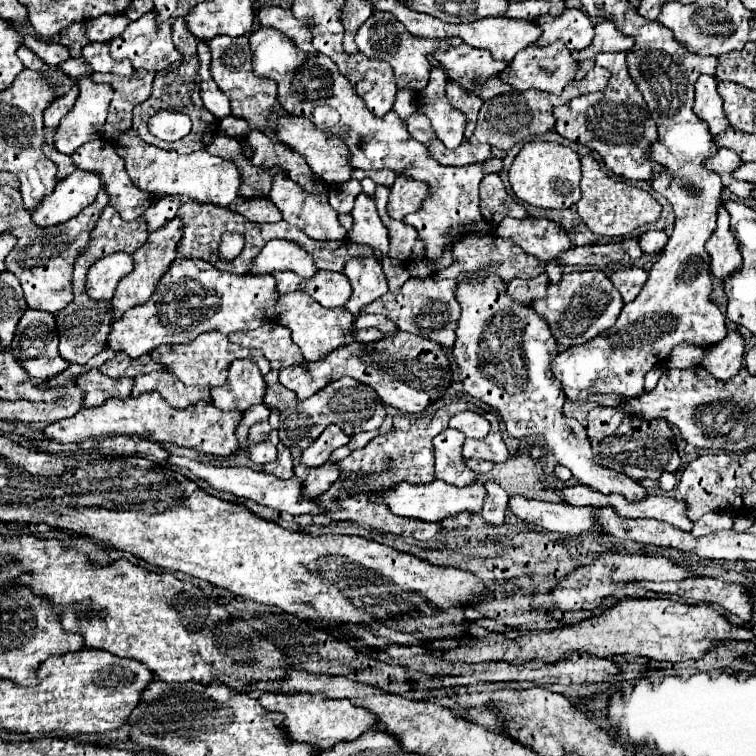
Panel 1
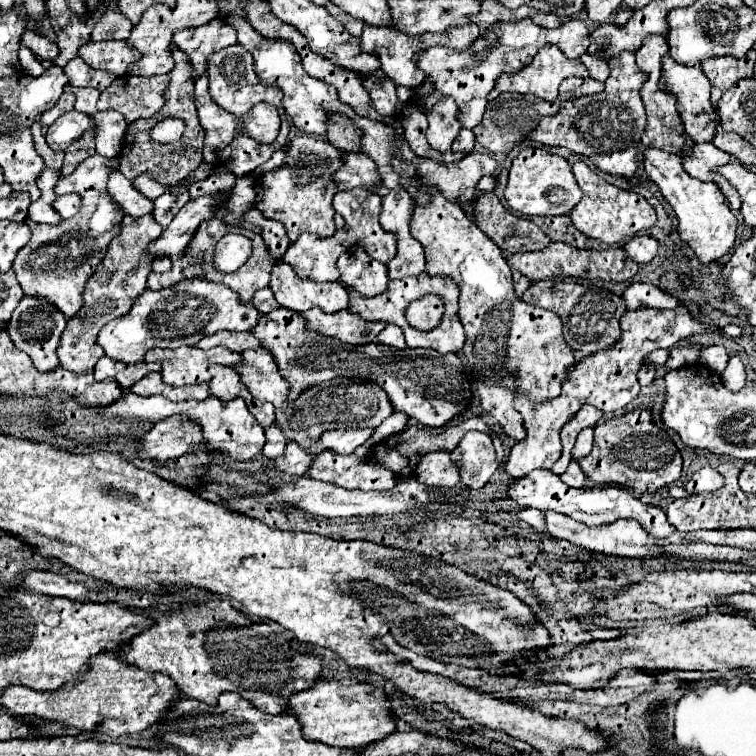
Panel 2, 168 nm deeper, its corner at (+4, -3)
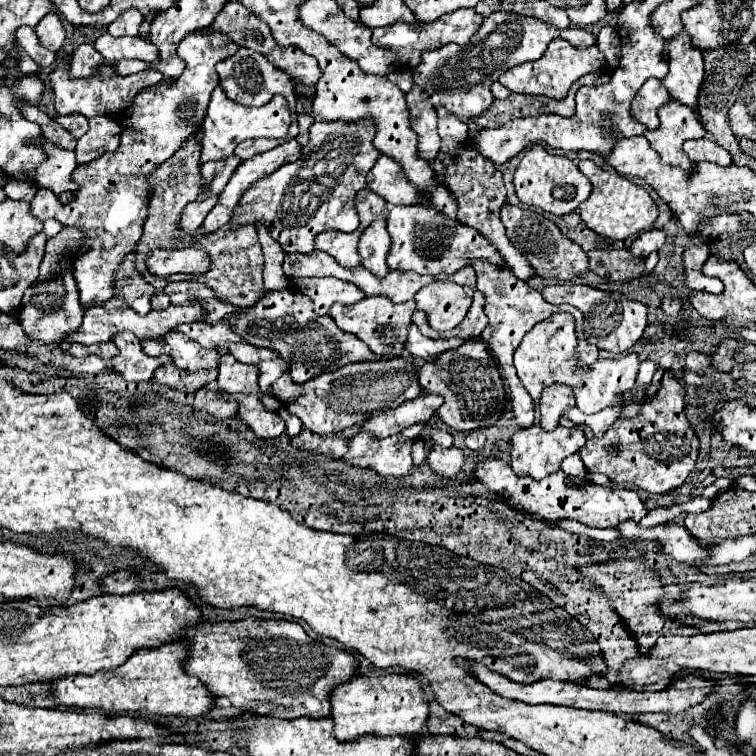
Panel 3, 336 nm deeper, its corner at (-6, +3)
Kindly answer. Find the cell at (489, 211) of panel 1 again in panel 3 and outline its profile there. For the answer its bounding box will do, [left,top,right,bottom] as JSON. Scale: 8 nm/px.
[501,203,589,281]

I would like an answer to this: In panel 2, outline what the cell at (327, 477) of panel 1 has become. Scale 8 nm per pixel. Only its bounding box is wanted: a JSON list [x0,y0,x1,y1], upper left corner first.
[307,451,397,489]

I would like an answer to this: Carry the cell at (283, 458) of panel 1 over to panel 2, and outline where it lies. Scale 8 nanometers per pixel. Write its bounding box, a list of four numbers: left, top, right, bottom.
[275,443,313,475]

